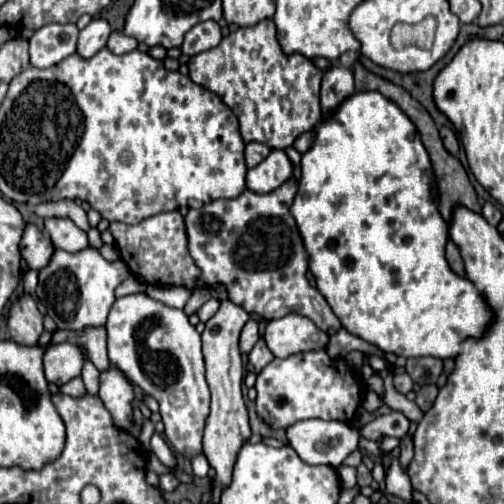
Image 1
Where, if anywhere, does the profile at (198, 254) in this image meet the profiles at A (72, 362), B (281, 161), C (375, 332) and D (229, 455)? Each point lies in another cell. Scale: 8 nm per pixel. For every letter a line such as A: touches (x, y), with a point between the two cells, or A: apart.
A: apart
B: touches (270, 190)
C: touches (297, 229)
D: touches (238, 305)

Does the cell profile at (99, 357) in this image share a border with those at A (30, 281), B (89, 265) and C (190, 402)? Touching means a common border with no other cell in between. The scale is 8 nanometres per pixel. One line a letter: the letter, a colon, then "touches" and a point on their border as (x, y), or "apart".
A: apart
B: touches (81, 329)
C: touches (106, 346)

